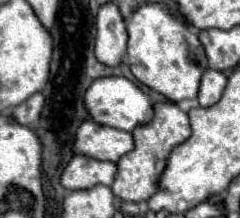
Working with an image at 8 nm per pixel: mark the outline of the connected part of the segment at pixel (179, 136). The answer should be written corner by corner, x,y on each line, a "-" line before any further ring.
155,104
157,114
153,116
153,122
149,126
137,126
133,130
135,138
135,150
125,154
119,164
117,178
111,186
113,194
121,198
123,202
145,202
159,190
159,178
167,166
167,158
175,146
185,142
191,136
189,116
177,106
177,104

